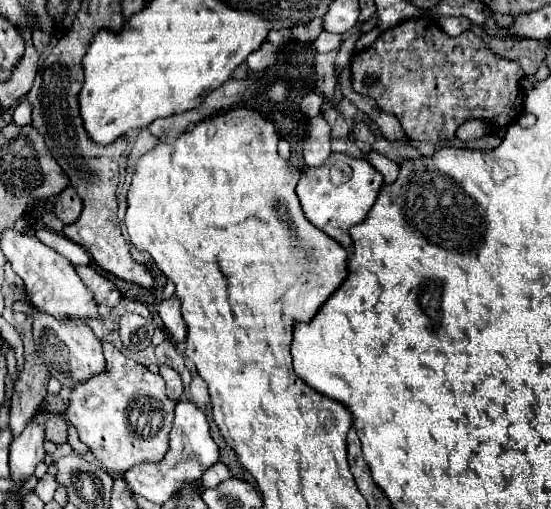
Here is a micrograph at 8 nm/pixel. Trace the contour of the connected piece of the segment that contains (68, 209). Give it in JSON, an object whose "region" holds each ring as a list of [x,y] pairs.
{"region":[[[66,187],[56,199],[54,215],[58,219],[62,219],[66,225],[70,225],[80,217],[80,213],[82,213],[82,199],[78,197],[78,193],[72,187]]]}

